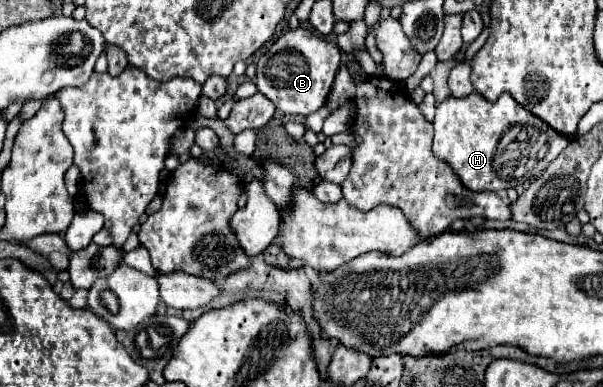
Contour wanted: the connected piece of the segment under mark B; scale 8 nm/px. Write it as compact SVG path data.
M297 27L283 33L257 61L255 85L259 93L273 101L281 115L309 115L325 105L331 83L339 69L339 49L327 39L317 37L311 29Z

